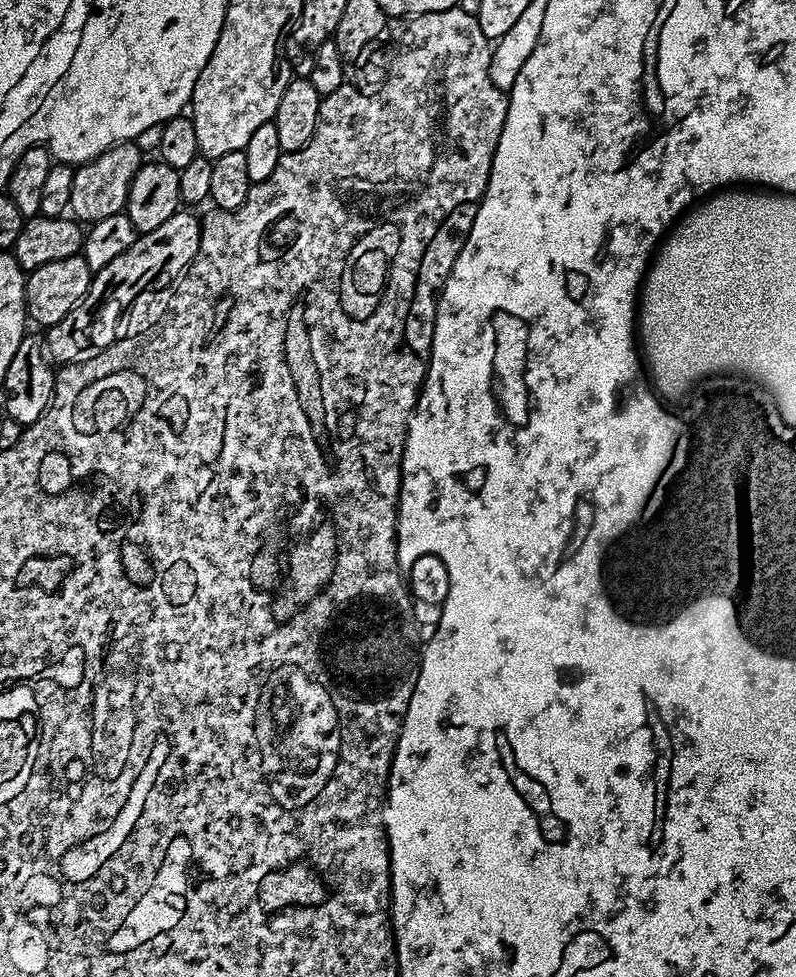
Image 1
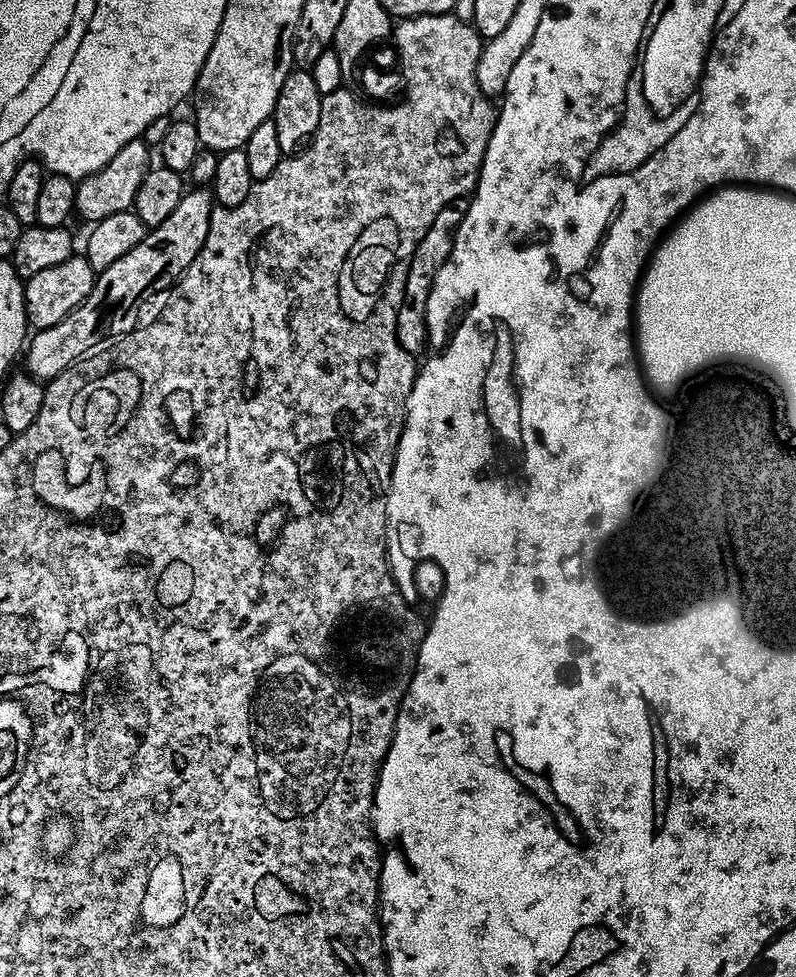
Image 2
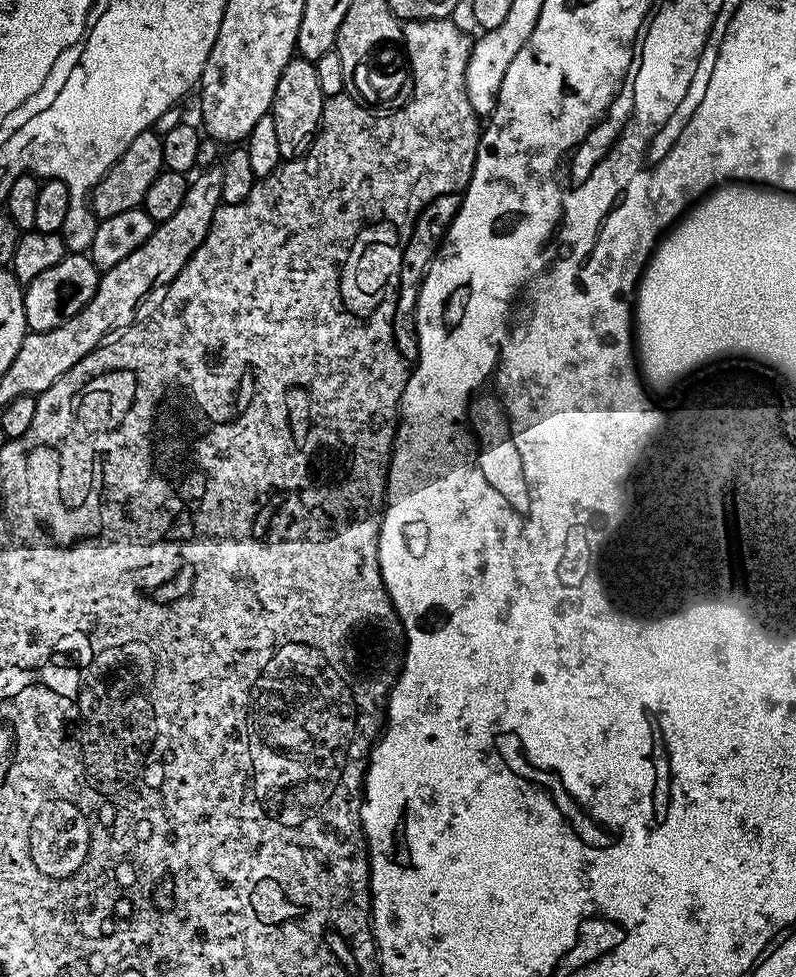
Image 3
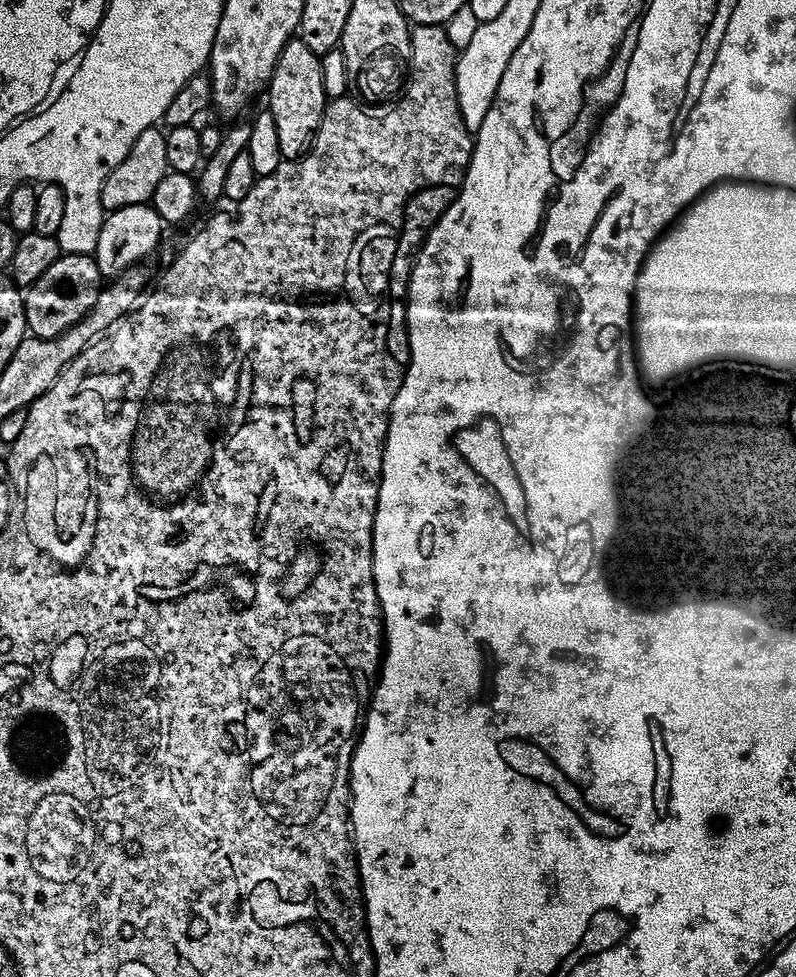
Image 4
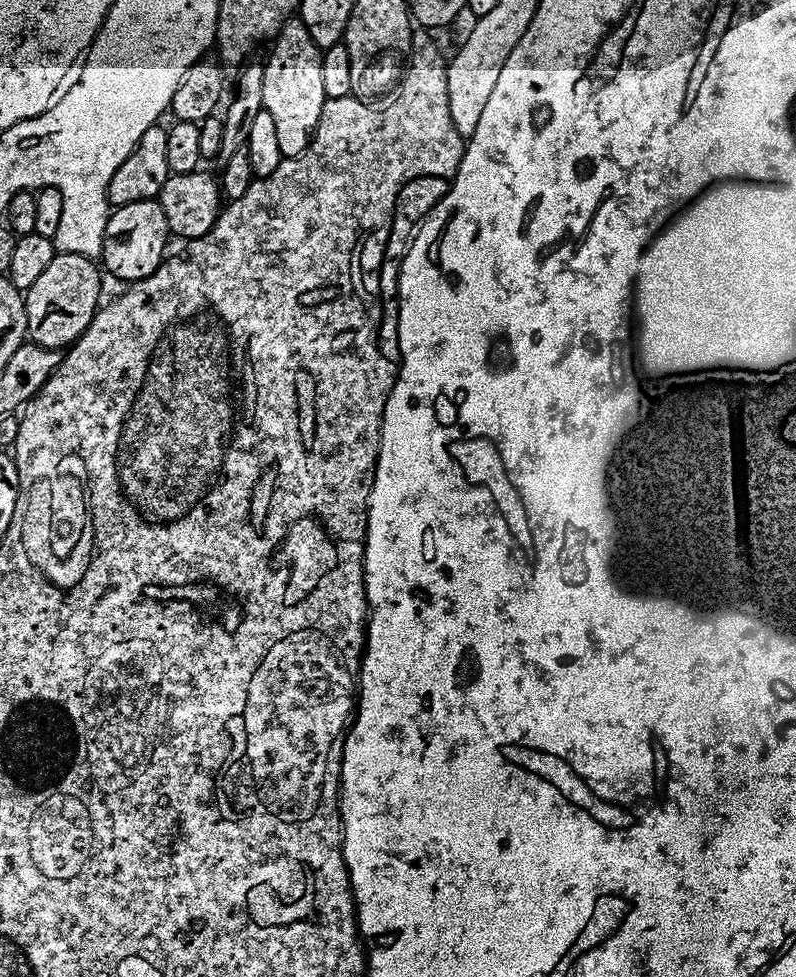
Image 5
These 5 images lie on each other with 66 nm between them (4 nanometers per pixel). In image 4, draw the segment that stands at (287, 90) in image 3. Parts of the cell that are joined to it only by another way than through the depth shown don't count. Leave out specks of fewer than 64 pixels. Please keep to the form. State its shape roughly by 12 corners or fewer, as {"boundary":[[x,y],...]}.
{"boundary":[[286,42],[266,84],[285,160],[304,155],[324,113],[320,57]]}

